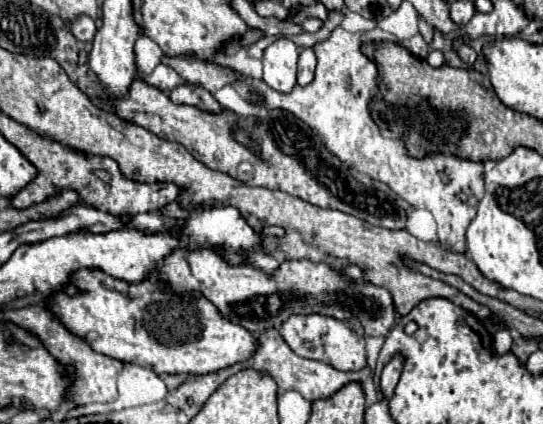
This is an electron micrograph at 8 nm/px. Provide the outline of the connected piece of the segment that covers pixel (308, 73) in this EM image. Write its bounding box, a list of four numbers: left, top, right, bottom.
[298,48,316,86]

